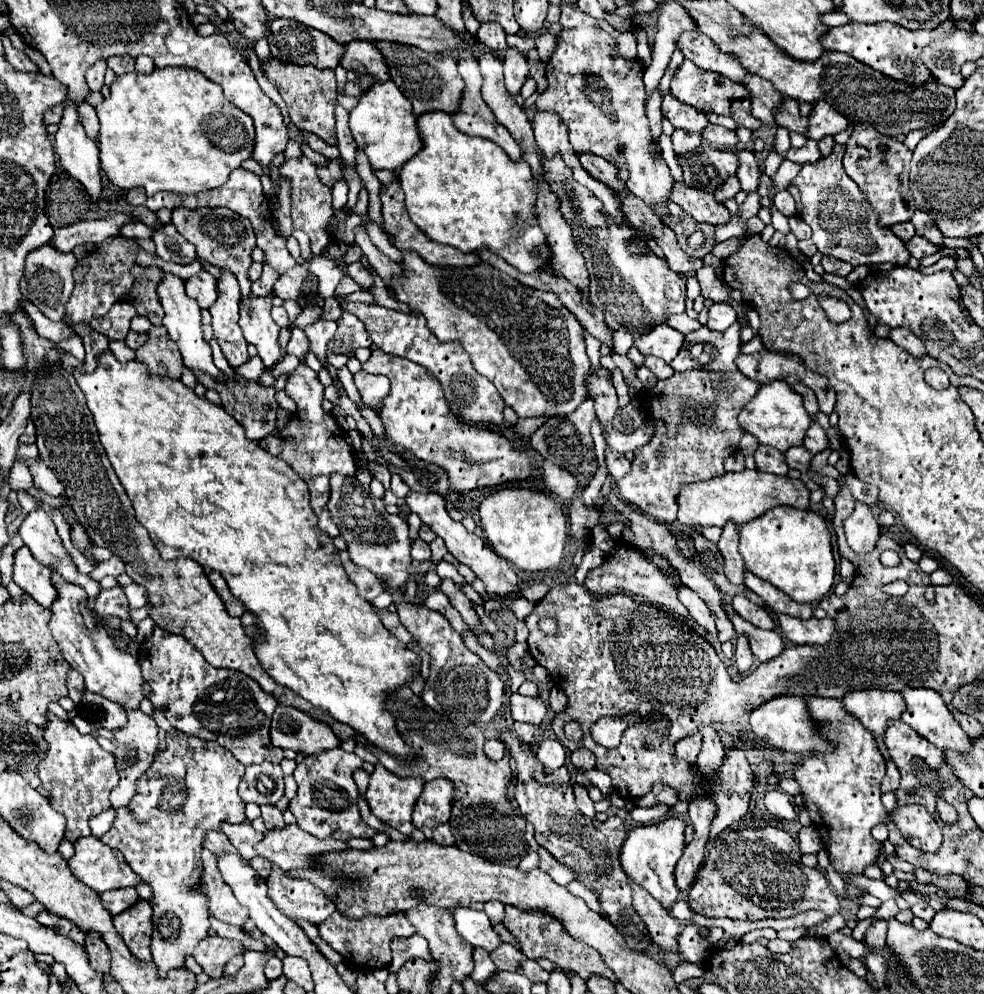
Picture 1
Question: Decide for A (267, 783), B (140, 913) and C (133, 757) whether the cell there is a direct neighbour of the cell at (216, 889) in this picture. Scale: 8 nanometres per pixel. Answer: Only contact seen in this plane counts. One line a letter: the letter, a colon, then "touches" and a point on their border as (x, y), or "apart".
A: apart
B: apart
C: apart

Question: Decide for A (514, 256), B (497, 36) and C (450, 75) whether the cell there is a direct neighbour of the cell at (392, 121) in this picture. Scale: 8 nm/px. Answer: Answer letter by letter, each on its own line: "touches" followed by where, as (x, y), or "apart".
A: touches (422, 145)
B: apart
C: touches (404, 96)

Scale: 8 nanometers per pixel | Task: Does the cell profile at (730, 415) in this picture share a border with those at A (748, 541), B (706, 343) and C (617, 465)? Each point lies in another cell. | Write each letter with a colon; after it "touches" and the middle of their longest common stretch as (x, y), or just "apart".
A: apart
B: touches (706, 369)
C: touches (625, 473)

